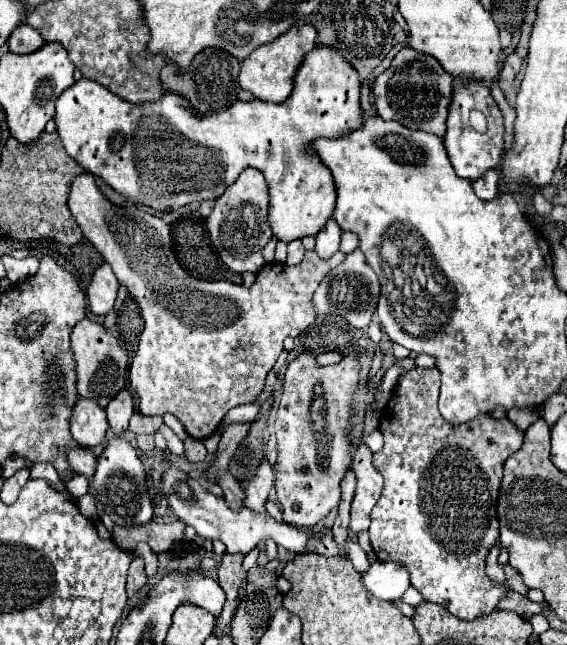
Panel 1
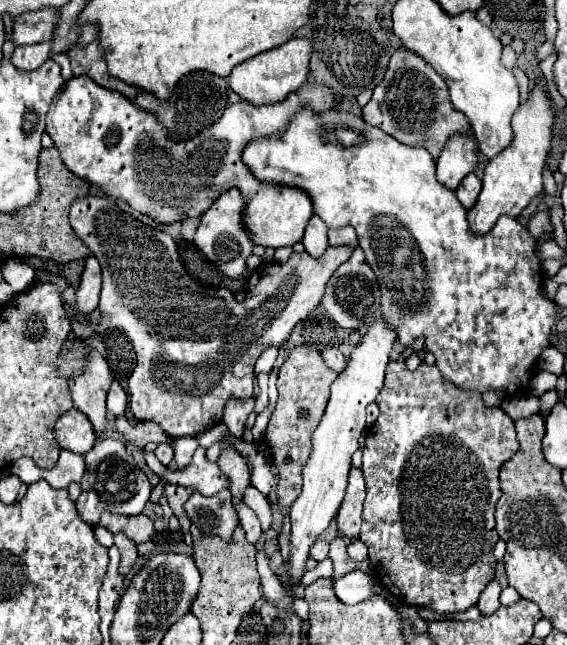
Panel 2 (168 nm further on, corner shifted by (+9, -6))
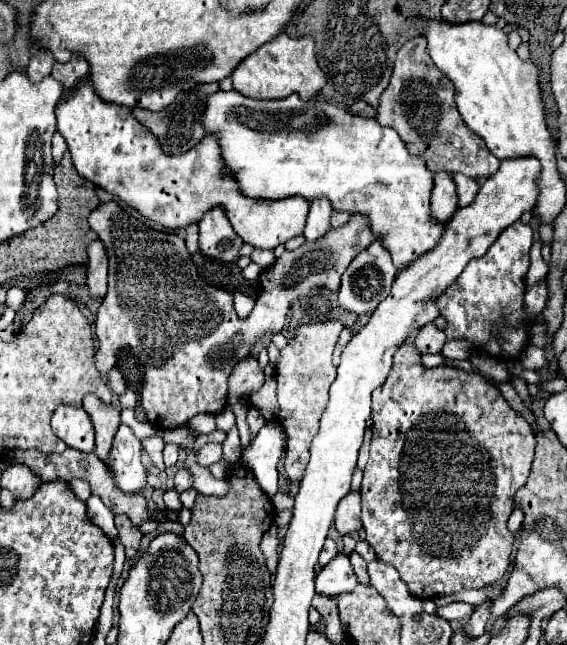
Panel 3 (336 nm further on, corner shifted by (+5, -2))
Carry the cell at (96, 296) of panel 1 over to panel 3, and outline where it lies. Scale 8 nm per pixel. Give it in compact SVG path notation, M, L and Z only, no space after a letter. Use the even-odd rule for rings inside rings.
M100 240L88 246L88 290L92 298L106 296L106 276L108 276L108 258L104 252L104 244Z

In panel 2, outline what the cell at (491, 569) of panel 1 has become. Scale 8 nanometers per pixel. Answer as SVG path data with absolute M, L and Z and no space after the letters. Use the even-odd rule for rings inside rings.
M492 580L476 604L484 616L490 616L496 612L496 608L500 606L498 596L500 596L500 584L496 580Z

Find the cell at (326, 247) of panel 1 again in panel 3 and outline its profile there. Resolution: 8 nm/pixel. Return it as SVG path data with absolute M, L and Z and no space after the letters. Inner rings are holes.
M316 198L310 202L310 214L304 230L304 238L308 242L322 238L330 230L330 214L332 214L332 206L326 198Z

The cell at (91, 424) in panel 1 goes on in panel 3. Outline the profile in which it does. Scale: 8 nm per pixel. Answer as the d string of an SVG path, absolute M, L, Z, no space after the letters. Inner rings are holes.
M58 406L52 416L52 430L66 446L82 452L94 450L92 420L80 406Z

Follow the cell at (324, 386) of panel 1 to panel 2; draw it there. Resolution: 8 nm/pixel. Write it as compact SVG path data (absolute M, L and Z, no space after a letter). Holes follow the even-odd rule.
M300 344L296 348L290 350L288 358L284 360L280 374L278 374L278 402L276 402L276 410L268 422L268 444L272 446L272 462L276 466L278 472L278 504L288 508L300 494L302 488L302 466L308 460L310 454L310 436L314 432L314 428L318 426L322 412L326 408L326 400L330 396L330 384L336 380L336 372L332 372L326 364L322 364L322 354L320 350L316 350L314 346L308 344Z

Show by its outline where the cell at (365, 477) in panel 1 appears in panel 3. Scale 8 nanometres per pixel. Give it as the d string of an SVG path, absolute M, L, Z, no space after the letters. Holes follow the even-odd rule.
M348 492L340 500L334 524L340 534L354 534L362 528L362 524L360 524L360 492Z

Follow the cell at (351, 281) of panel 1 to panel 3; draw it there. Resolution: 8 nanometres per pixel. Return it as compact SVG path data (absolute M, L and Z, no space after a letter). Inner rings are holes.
M378 242L370 244L370 248L362 250L348 266L348 270L342 274L342 284L338 290L338 302L346 312L352 314L370 314L374 306L378 306L388 294L390 294L390 286L396 278L398 270L392 264L392 258L388 254L388 250L384 250Z

